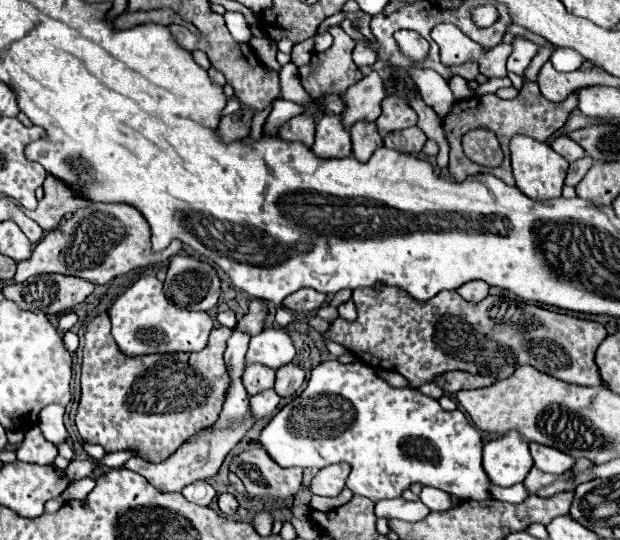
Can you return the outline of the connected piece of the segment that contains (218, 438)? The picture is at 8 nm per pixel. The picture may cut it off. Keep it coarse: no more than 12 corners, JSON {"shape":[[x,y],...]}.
{"shape":[[254,419],[190,437],[160,463],[124,467],[162,493],[216,475]]}

